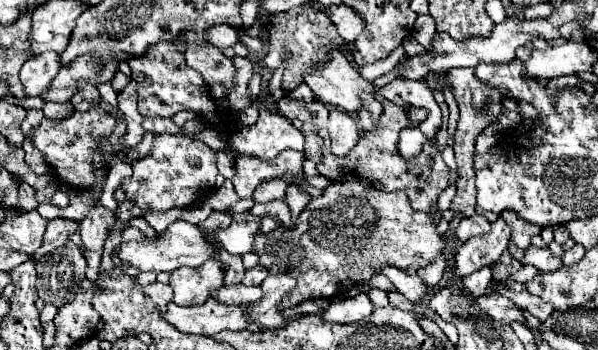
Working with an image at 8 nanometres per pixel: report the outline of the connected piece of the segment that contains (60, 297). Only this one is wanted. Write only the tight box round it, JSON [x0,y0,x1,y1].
[36,240,86,306]

